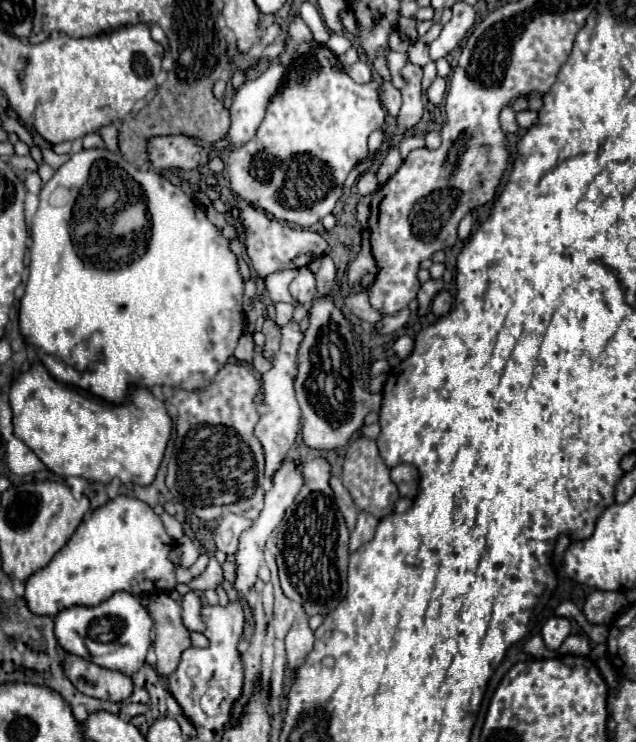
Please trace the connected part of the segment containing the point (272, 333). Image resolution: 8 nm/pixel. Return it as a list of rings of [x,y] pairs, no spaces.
[[[268,317],[264,321],[264,327],[262,327],[262,333],[264,333],[264,357],[272,357],[278,347],[280,347],[280,327]]]

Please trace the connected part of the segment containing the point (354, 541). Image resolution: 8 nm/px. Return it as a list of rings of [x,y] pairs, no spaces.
[[[360,511],[360,513],[358,513],[356,527],[354,527],[354,531],[350,533],[350,551],[356,551],[360,545],[368,543],[368,541],[374,537],[376,525],[378,525],[378,519],[376,519],[376,517],[372,517],[370,513]]]

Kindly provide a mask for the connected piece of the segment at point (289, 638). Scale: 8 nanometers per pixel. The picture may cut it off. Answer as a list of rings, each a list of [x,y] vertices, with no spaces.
[[[302,615],[286,635],[286,653],[288,653],[288,667],[294,671],[298,665],[304,663],[306,655],[312,651],[314,631],[308,625],[308,615]]]

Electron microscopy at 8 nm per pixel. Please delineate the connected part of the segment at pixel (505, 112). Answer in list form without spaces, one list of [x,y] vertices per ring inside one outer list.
[[[506,105],[500,113],[500,127],[506,131],[506,133],[516,133],[518,131],[518,123],[514,119],[514,109],[510,105]]]

